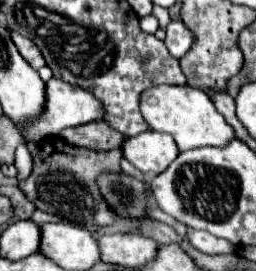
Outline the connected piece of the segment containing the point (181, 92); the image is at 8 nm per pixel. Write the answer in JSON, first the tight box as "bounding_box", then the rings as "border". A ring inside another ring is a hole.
{"bounding_box":[141,84,235,150],"border":[[[159,84],[141,94],[141,114],[151,130],[171,134],[179,150],[191,150],[199,146],[223,146],[229,138],[235,136],[235,130],[225,122],[225,118],[215,110],[209,96],[193,88],[189,84],[185,86],[167,86]]]}

